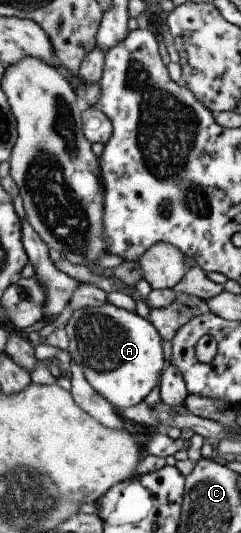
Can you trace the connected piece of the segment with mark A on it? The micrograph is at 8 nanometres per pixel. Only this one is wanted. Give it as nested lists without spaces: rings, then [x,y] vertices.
[[[108,301],[90,308],[75,310],[68,320],[71,361],[81,366],[87,381],[115,408],[128,408],[143,401],[160,383],[165,365],[163,339],[157,328],[137,314]]]

